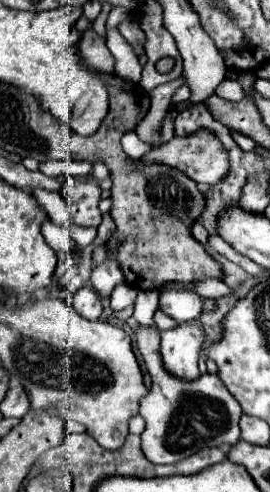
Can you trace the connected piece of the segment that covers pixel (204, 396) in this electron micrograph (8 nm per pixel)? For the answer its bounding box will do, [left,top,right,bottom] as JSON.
[137,327,241,463]

